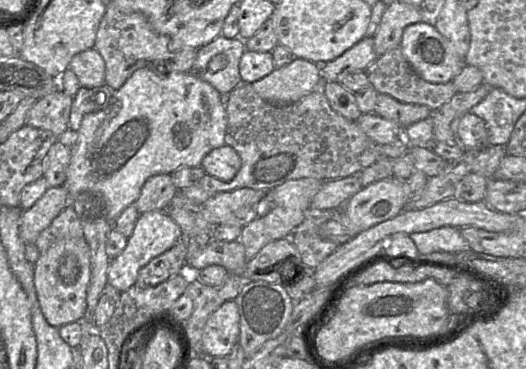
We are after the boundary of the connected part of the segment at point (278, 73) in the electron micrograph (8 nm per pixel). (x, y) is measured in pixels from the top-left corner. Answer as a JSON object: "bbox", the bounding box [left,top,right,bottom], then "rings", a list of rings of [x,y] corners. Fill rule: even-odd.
{"bbox":[251,58,323,105],"rings":[[[295,58],[290,64],[287,64],[280,68],[275,68],[269,75],[251,84],[254,91],[265,101],[276,105],[291,104],[310,94],[314,90],[321,77],[319,68],[322,65],[323,64],[320,64],[318,66],[317,64],[305,59]]]}

